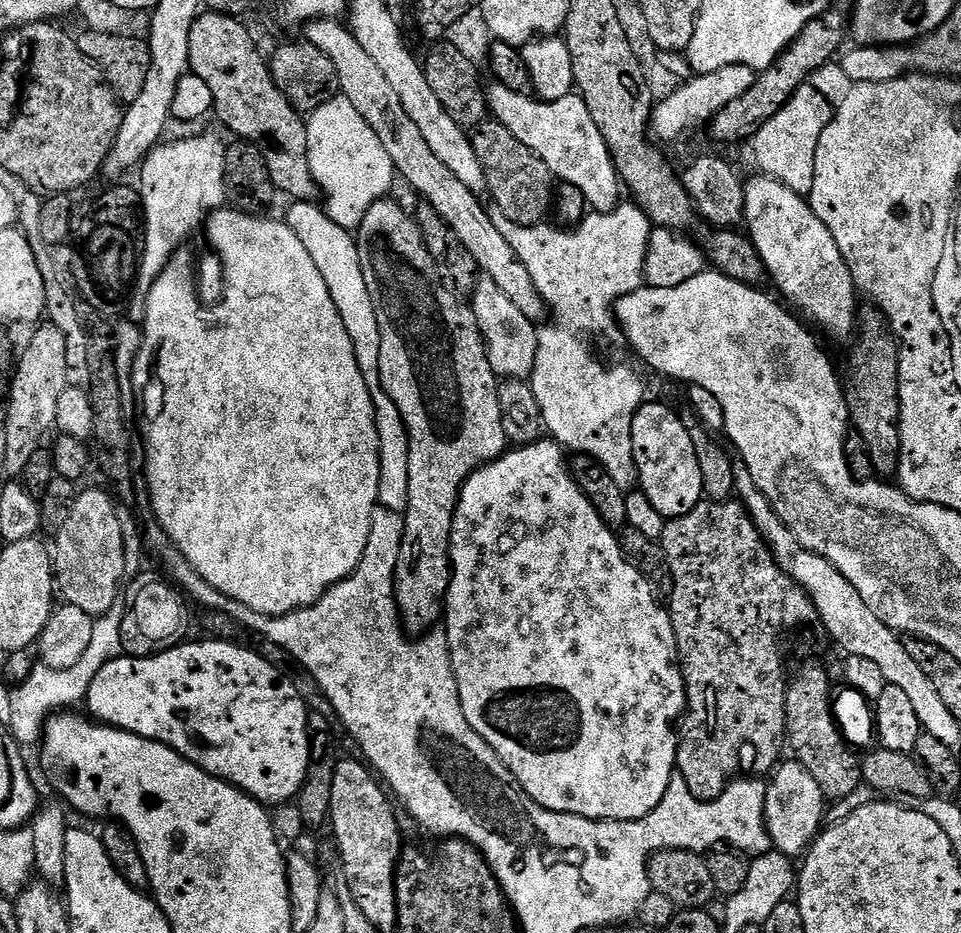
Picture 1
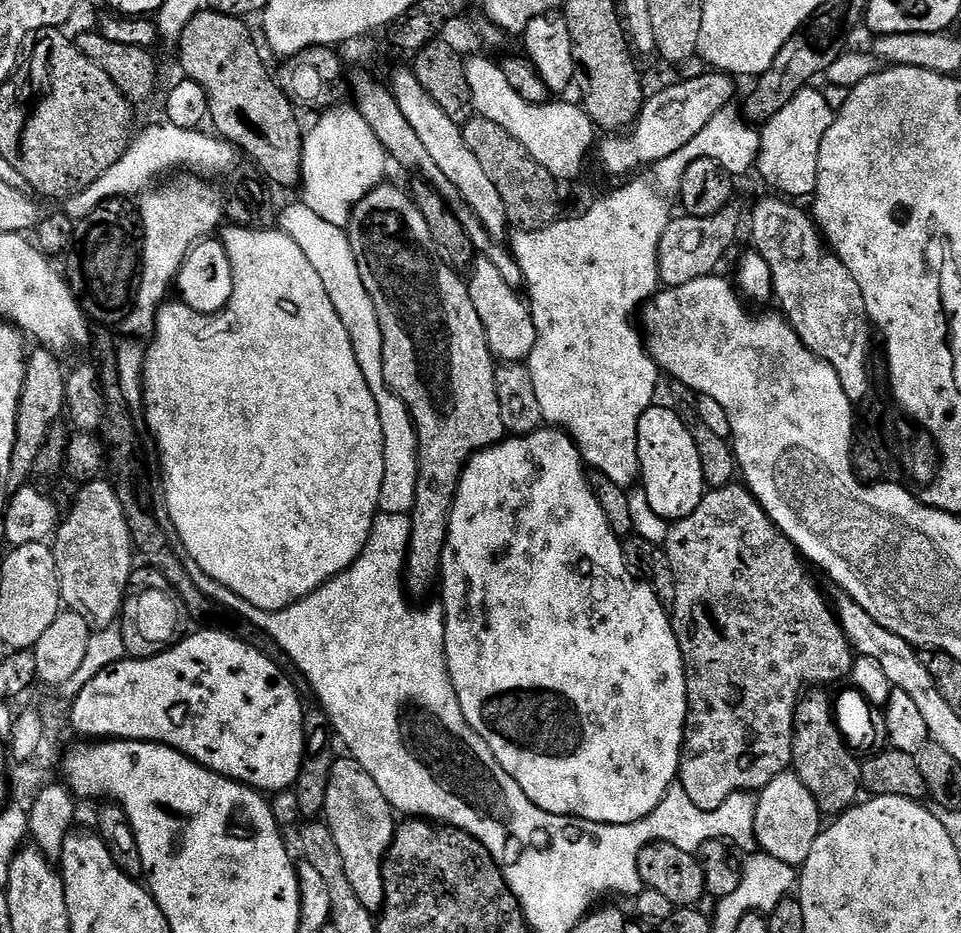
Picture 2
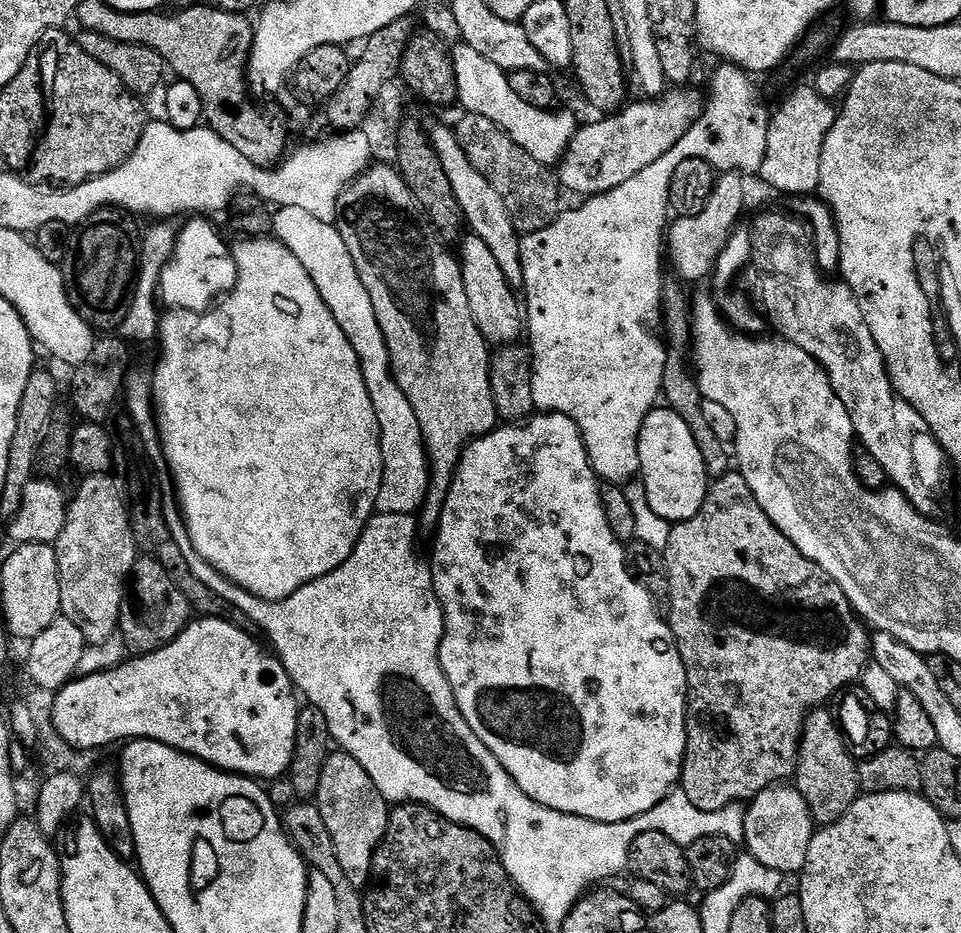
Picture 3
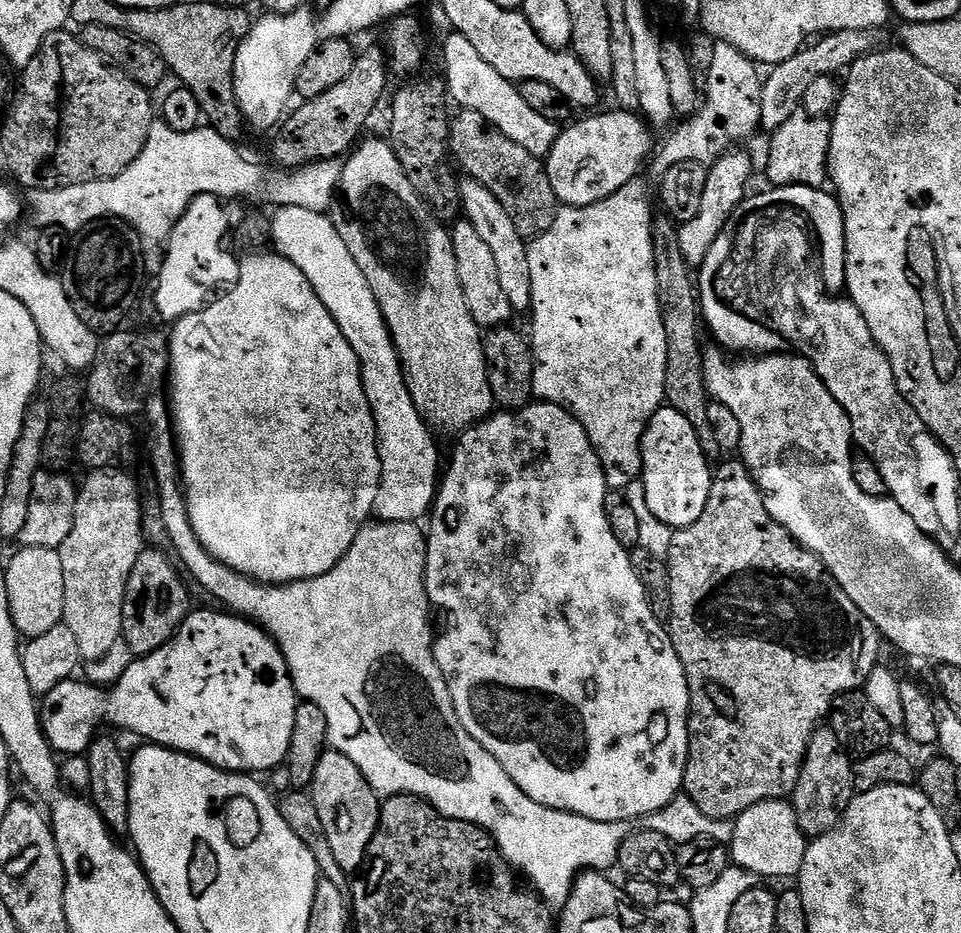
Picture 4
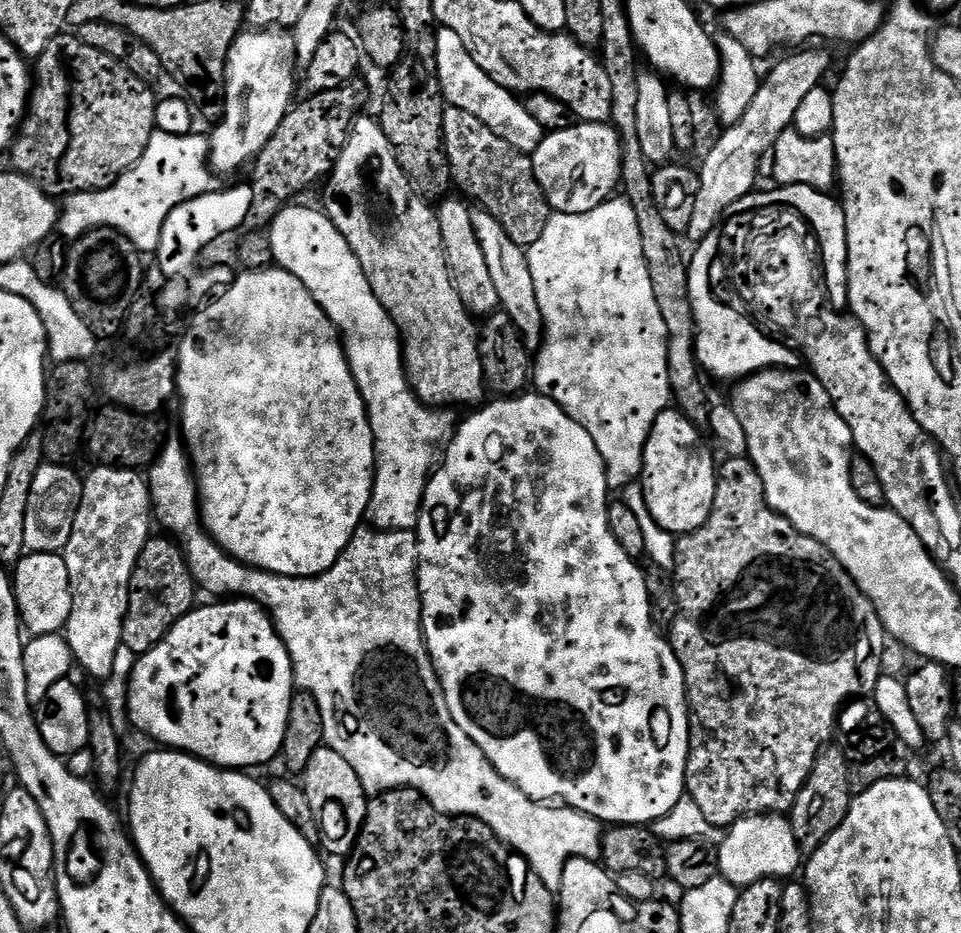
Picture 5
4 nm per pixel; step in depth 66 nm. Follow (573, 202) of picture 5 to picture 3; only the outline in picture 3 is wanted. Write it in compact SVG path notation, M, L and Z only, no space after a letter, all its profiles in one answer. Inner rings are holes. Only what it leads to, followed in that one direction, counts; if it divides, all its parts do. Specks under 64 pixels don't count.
M692 86L673 87L663 96L641 99L641 104L629 103L615 114L596 118L593 124L579 129L558 165L561 189L577 192L580 198L600 196L603 192L630 182L638 170L646 170L658 162L666 150L678 146L682 134L698 122L706 107L705 93L695 92Z

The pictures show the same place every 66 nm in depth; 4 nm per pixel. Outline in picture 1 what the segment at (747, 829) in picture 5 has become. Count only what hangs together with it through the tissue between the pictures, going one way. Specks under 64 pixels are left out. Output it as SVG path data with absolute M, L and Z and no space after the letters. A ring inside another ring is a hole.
M794 758L785 759L771 773L767 785L764 821L772 839L772 847L791 858L803 857L811 848L813 840L820 835L826 820L826 798L822 788L818 782L814 782L810 770L803 768Z

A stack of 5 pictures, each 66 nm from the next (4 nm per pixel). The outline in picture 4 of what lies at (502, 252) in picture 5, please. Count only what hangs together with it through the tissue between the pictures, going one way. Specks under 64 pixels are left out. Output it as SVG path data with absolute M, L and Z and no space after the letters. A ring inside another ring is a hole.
M464 178L460 180L460 203L463 219L469 220L478 230L479 236L486 241L486 247L492 251L498 269L498 282L506 298L510 298L513 313L527 313L532 306L532 290L530 288L530 258L525 237L520 236L511 222L502 202L476 180Z

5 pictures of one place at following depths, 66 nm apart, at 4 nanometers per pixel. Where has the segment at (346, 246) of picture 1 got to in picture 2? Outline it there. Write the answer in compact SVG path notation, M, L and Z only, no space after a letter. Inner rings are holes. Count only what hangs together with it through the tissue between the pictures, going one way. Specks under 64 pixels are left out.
M302 202L286 205L284 213L281 216L279 213L278 224L287 236L292 236L298 246L302 246L302 254L306 254L318 278L322 278L322 286L326 286L326 294L330 294L330 302L334 302L334 310L338 310L338 318L342 318L342 326L346 326L346 334L350 334L350 346L354 346L354 358L358 358L366 386L370 386L370 394L374 394L374 402L378 402L386 458L379 511L386 514L411 513L416 497L418 434L410 410L402 398L386 386L386 374L382 374L382 326L378 326L378 310L374 310L374 302L366 286L362 286L362 274L358 274L358 262L354 262L354 250L348 241L347 231L330 226L330 222L318 218L318 214Z

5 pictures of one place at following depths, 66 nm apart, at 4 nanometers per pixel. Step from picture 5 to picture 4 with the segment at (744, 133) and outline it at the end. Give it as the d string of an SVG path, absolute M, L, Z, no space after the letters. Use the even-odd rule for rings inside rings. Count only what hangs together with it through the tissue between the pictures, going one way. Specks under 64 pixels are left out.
M879 28L870 30L842 30L831 34L824 34L815 42L809 43L800 49L794 58L775 65L772 72L763 77L764 89L762 90L762 102L760 103L760 122L765 133L771 134L782 126L798 111L801 111L804 103L806 89L818 78L832 76L836 72L843 73L852 67L855 60L868 55L869 52L879 49L885 43L885 33ZM733 150L726 156L720 157L711 165L706 178L706 191L702 193L702 206L698 214L690 218L690 222L679 225L678 243L682 248L682 258L686 258L693 270L699 269L706 262L706 254L710 254L710 246L722 234L730 214L749 195L748 183L752 180L752 160L744 150Z

